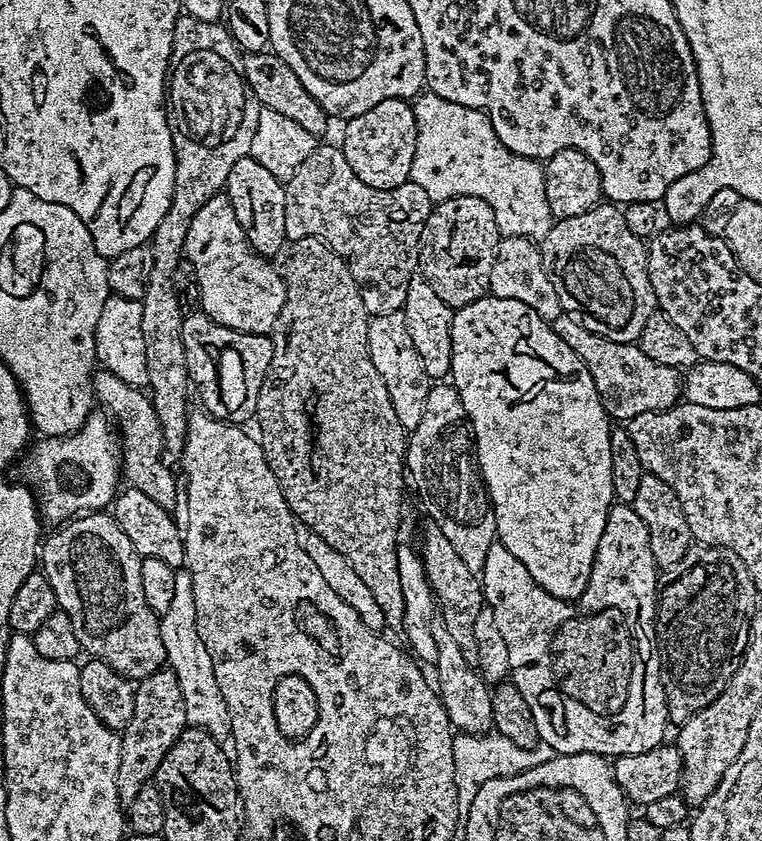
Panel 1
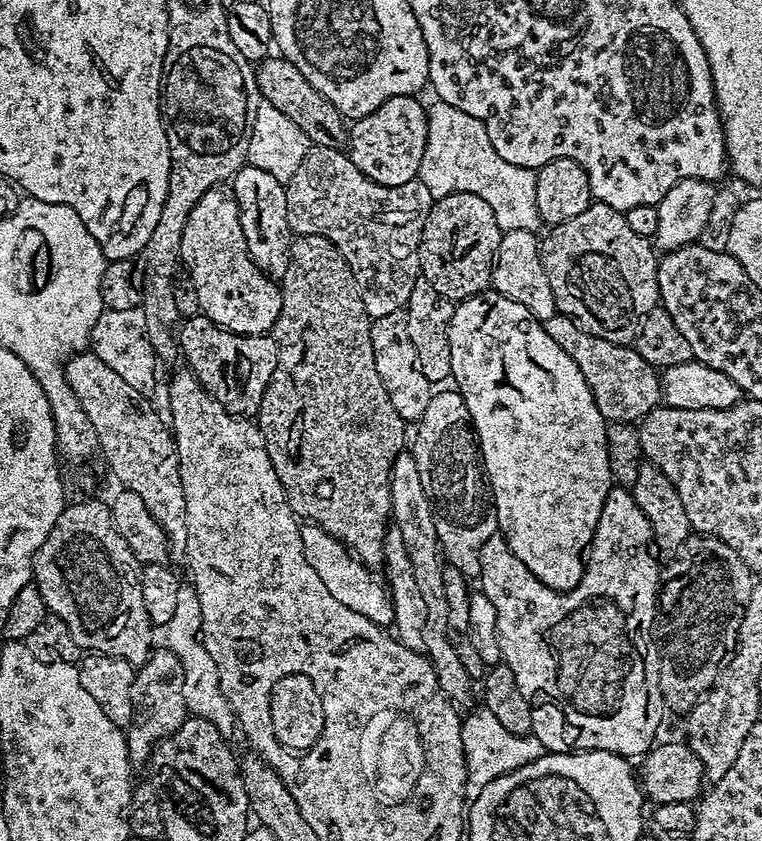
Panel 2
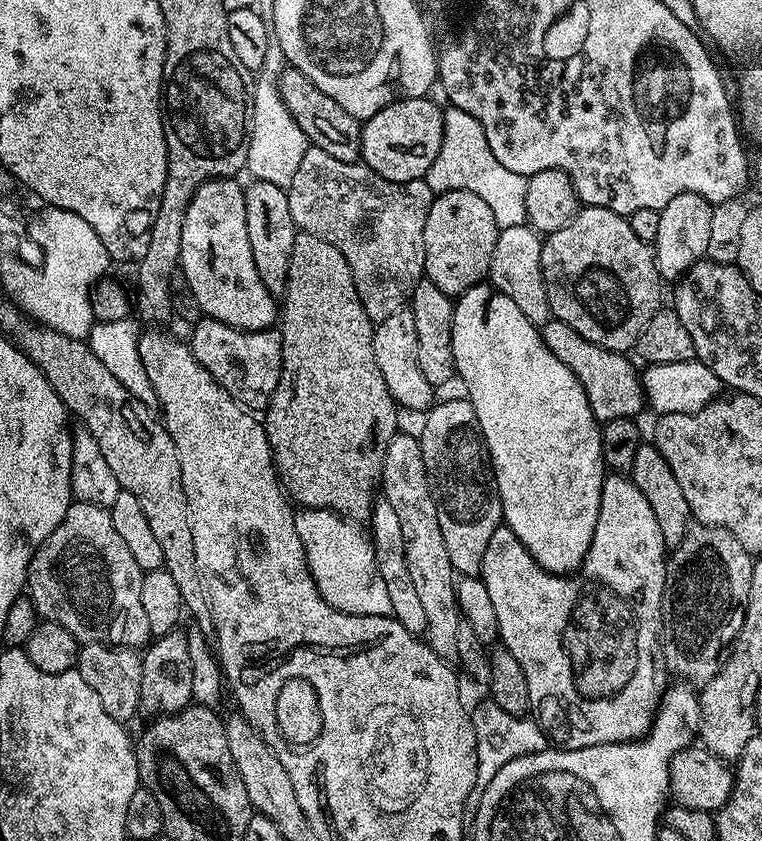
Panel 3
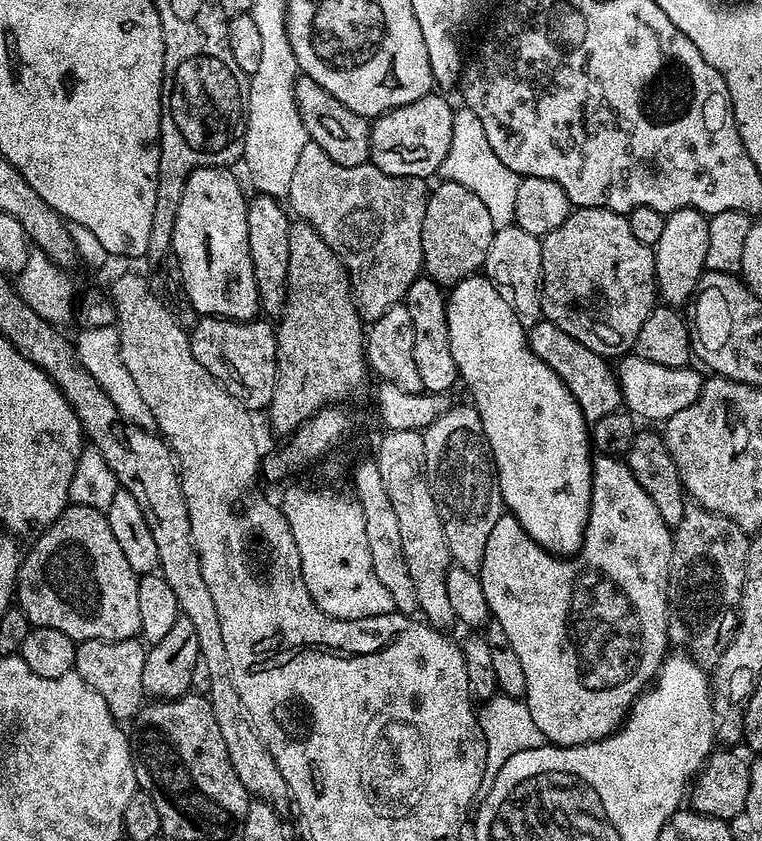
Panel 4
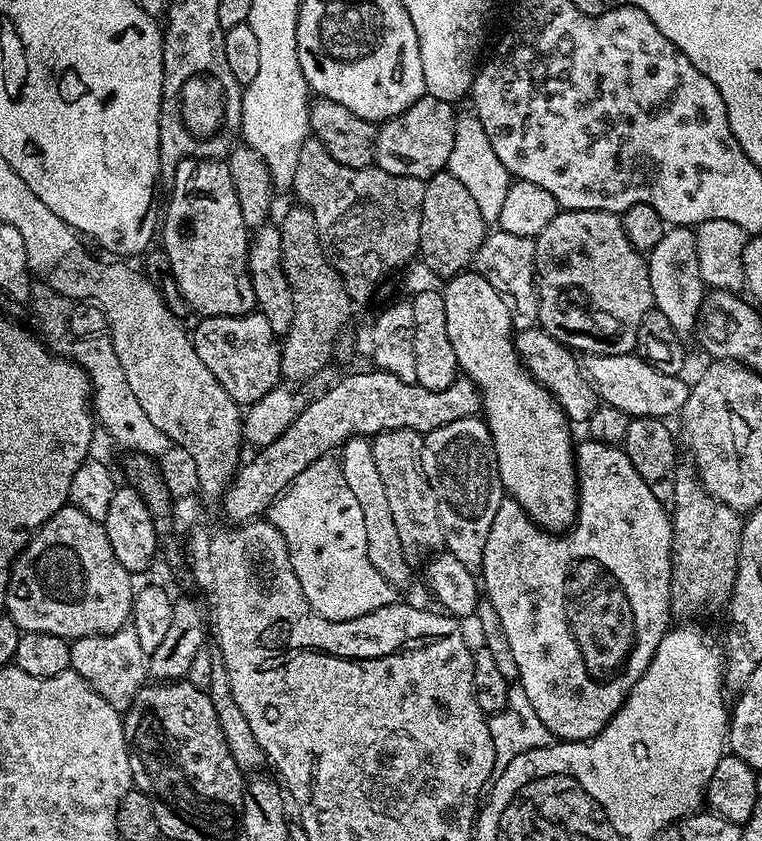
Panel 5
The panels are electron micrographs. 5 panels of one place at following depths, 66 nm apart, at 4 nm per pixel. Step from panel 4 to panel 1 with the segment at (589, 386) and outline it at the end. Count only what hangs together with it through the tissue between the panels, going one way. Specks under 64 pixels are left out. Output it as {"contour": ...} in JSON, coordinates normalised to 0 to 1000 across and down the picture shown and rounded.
{"contour":[[[744,373],[723,382],[723,388],[732,402],[738,402],[743,411],[748,411],[748,416],[753,416],[753,421],[769,430],[769,440],[774,440],[774,449],[780,449],[780,459],[785,459],[790,483],[804,501],[823,502],[837,492],[886,485],[894,474],[894,444],[886,438],[858,430],[843,419],[839,408],[801,407],[801,402],[790,402],[790,397],[769,392],[761,380]]]}

